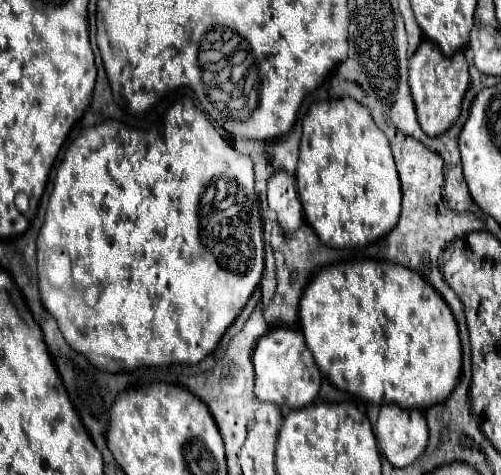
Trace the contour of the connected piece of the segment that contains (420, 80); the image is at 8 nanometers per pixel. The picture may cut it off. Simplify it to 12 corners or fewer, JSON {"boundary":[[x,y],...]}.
{"boundary":[[425,38],[409,58],[409,90],[429,136],[461,114],[469,66]]}

